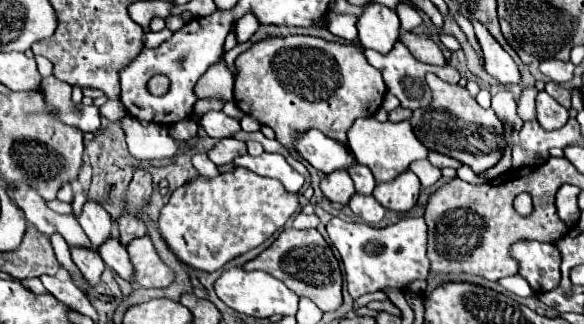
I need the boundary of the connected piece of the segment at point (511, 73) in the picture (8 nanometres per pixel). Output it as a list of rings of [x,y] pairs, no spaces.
[[[466,16],[466,18],[474,26],[476,40],[484,54],[486,72],[490,76],[494,76],[500,84],[516,84],[520,80],[520,72],[518,72],[518,66],[512,60],[512,56],[508,52],[504,52],[504,48],[492,38],[492,34],[486,30],[486,26],[482,26],[478,20],[474,20],[470,16]]]

